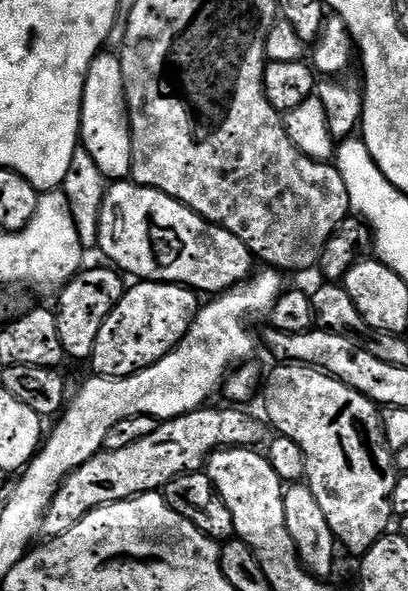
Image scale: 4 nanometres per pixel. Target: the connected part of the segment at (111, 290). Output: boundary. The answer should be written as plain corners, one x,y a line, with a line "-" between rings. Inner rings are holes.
109,265
94,266
83,269
74,275
65,286
61,287
56,305
58,327
60,328
60,344
64,344
66,358
75,358
85,363
96,348
96,336
100,336
100,328
104,328
104,320
118,307
118,302
126,293
128,286
123,275

